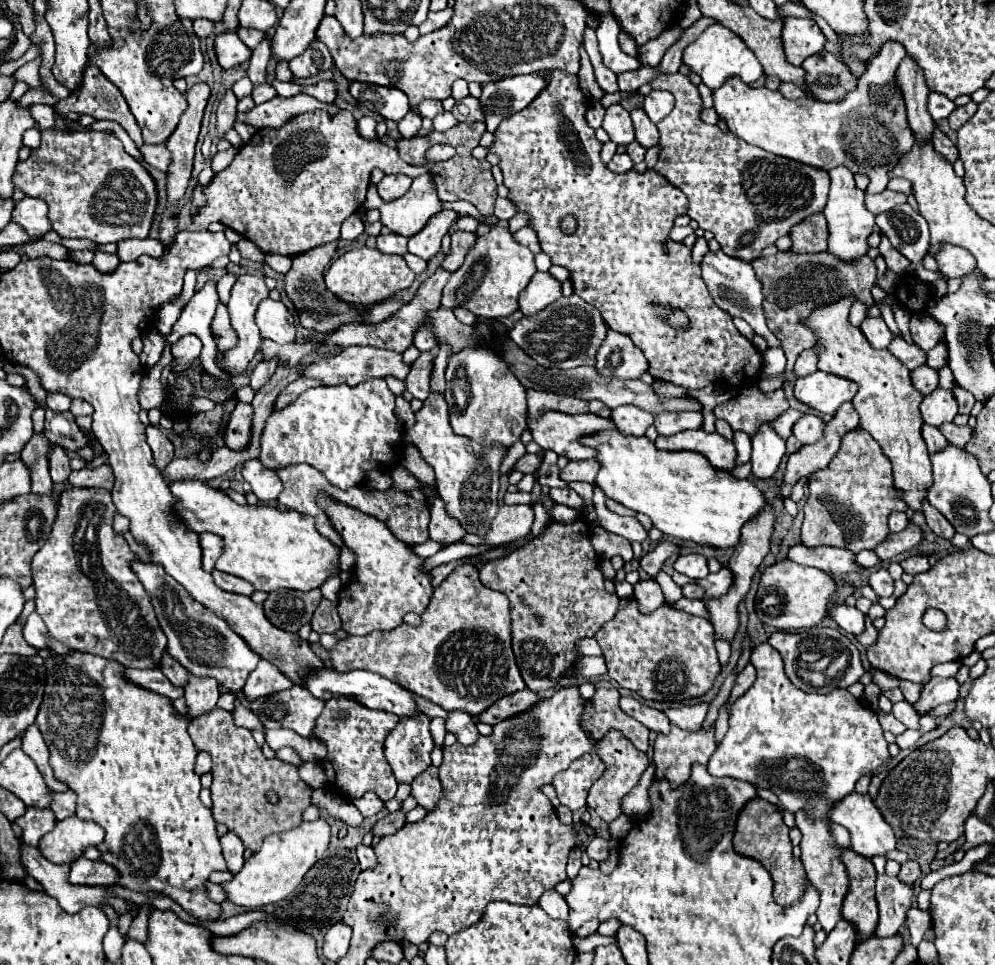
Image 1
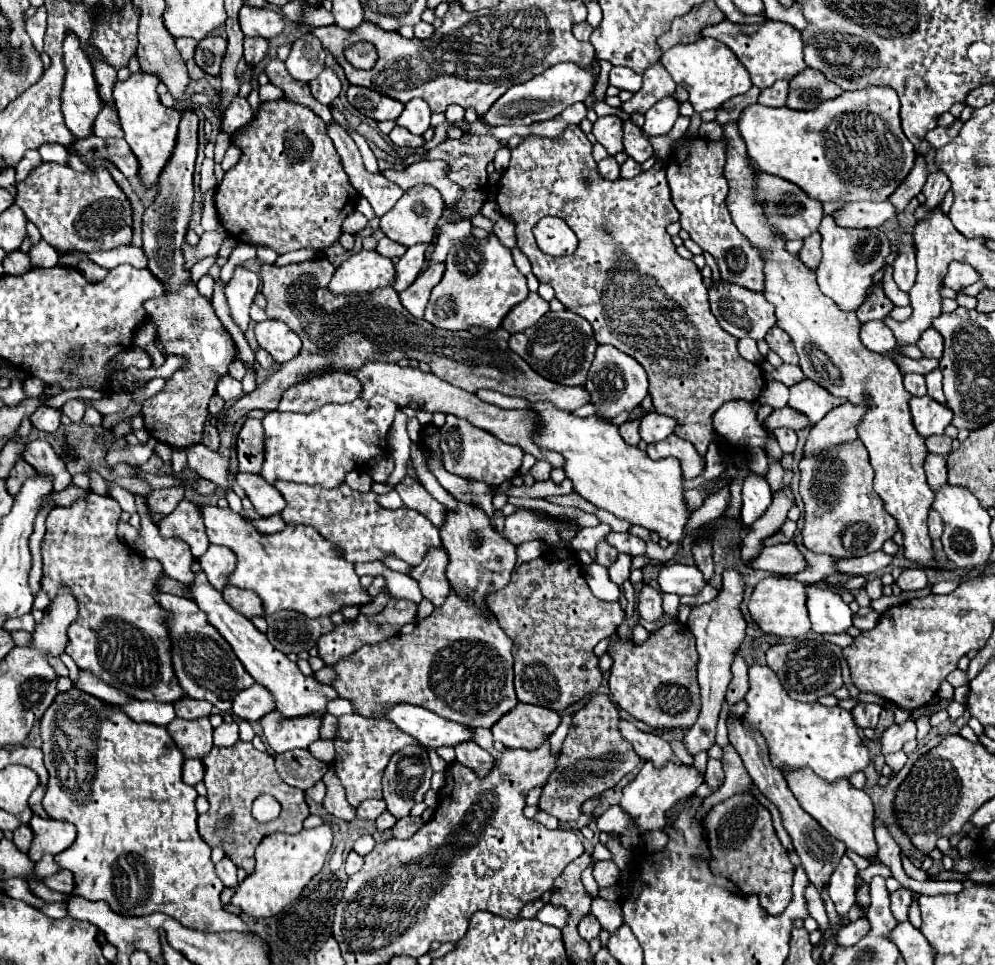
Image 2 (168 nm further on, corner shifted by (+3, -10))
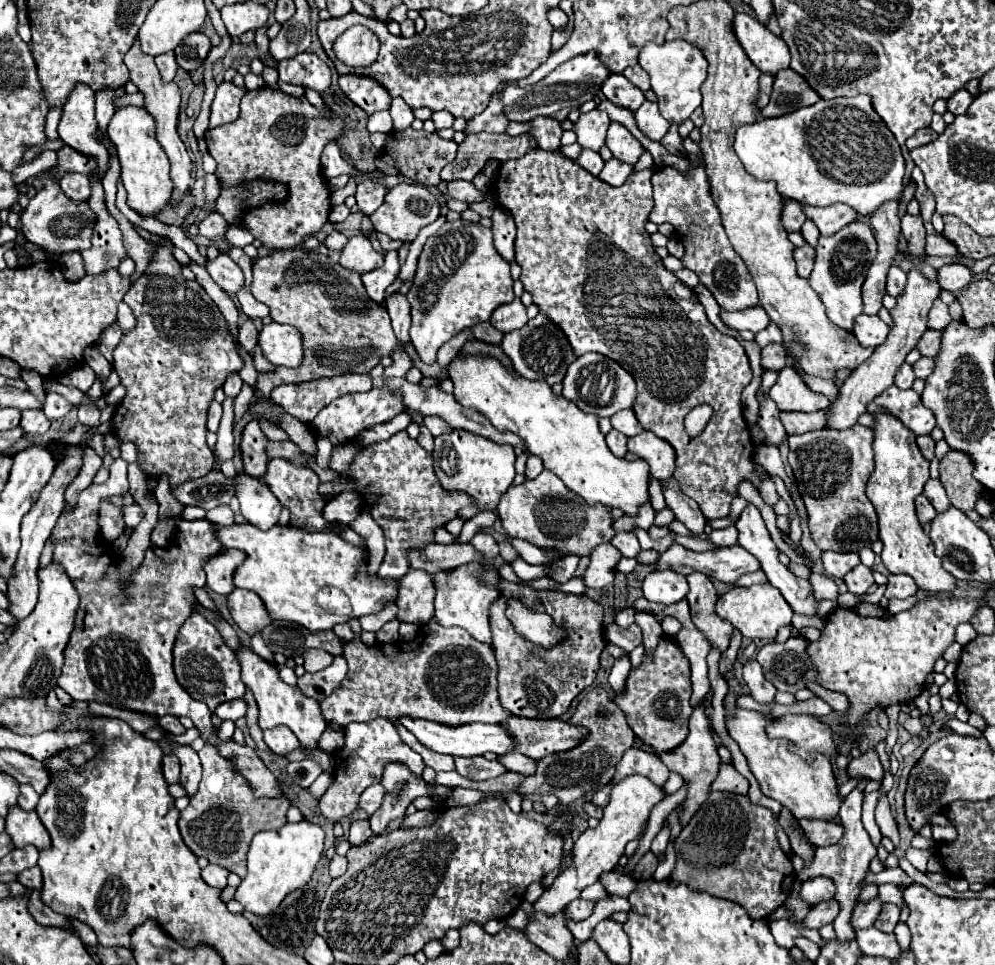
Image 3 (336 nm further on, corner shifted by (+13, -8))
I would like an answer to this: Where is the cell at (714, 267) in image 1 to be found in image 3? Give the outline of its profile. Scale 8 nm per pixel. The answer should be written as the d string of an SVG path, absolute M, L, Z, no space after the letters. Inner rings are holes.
M756 305L754 309L742 309L734 313L720 309L720 319L724 321L724 325L728 325L734 331L748 330L754 334L764 330L770 323L769 317L766 317L760 305Z

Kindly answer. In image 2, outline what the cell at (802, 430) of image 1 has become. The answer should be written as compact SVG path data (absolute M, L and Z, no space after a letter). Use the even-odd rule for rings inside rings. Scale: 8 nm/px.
M780 427L780 429L774 431L774 435L776 435L776 439L778 439L784 453L794 453L794 449L796 449L796 433L792 429Z

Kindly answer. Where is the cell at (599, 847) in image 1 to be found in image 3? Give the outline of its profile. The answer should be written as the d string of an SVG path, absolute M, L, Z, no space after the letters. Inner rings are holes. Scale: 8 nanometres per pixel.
M604 873L600 883L606 887L606 891L610 895L622 895L622 897L628 897L634 889L636 889L636 881L630 879L628 875L624 873Z

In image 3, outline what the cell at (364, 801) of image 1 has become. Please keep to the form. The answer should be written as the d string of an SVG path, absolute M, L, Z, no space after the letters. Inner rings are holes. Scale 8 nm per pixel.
M370 785L370 787L360 795L360 803L358 803L358 807L364 809L368 815L372 815L372 813L380 807L382 797L384 797L384 789L382 789L382 785Z

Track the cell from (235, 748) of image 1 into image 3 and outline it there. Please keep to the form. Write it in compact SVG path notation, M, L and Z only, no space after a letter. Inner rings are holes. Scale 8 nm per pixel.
M204 745L198 755L202 761L202 781L196 795L190 799L190 805L180 813L178 827L182 839L194 855L206 857L210 863L244 877L246 853L252 837L262 829L280 829L286 825L290 801L286 797L254 797L254 791L246 785L246 779L230 769L230 761L226 761L214 745Z

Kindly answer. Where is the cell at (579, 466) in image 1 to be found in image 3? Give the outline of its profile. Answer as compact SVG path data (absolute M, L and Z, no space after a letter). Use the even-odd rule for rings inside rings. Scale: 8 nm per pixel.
M406 431L392 435L388 441L380 441L362 449L356 455L352 471L348 475L356 481L354 487L340 483L322 483L320 493L324 497L338 495L342 491L358 491L360 495L370 495L370 513L376 519L376 523L386 531L386 557L378 569L378 577L382 579L402 577L410 569L406 557L408 547L424 547L426 543L434 541L434 527L454 519L462 507L470 507L470 497L466 497L466 493L446 493L446 489L434 473L432 455L426 449L422 449L416 443L416 439L412 439ZM362 487L368 487L368 491L364 491ZM384 517L392 517L402 523L390 521L388 525L386 521L384 525Z

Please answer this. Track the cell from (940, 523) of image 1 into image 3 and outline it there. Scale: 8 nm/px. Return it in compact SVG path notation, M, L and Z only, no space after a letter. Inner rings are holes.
M918 495L916 497L916 515L918 515L920 525L930 523L936 517L936 509L930 505L930 501L924 495Z

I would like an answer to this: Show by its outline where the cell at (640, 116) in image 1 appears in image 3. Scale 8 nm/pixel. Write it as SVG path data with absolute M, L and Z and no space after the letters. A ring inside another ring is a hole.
M620 123L610 125L608 137L606 137L606 147L612 151L612 155L616 159L620 159L624 163L630 163L630 165L634 165L644 151L640 141Z

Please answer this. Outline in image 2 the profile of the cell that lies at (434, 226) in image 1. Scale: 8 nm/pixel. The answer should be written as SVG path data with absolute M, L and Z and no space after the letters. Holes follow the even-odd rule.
M412 245L408 247L408 251L404 253L404 257L394 265L396 275L394 275L394 291L402 293L406 287L410 287L414 283L414 279L420 275L422 267L424 267L424 251L428 245Z

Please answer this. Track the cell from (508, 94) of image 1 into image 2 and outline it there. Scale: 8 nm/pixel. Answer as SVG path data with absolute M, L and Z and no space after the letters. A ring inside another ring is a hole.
M558 63L556 67L544 71L542 75L532 77L530 81L510 87L482 119L488 121L490 125L508 125L508 123L530 125L536 121L548 121L560 115L566 107L574 103L584 103L586 97L592 93L594 83L596 83L596 73L592 67L584 69L576 63Z

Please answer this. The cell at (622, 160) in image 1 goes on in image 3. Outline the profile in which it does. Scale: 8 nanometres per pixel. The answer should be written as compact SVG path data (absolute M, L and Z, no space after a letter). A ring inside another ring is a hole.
M584 149L576 161L578 161L580 167L584 167L592 175L598 175L602 171L602 167L604 167L604 161L602 161L600 153L590 151L590 149Z

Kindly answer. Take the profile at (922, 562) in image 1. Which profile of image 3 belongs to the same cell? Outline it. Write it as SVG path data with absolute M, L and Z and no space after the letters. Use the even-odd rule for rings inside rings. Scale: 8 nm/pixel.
M888 575L888 587L886 587L886 597L888 599L906 599L918 591L918 585L912 581L912 577L906 575Z

